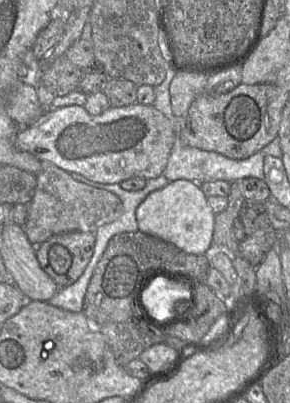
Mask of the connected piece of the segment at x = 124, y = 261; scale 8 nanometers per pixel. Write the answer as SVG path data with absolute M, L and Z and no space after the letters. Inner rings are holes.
M141 231L117 234L109 241L95 267L82 312L105 337L117 363L126 366L139 358L143 351L154 344L163 343L166 338L165 331L150 326L140 313L145 280L154 273L170 270L187 274L197 283L205 283L210 268L205 254L186 253L171 243Z

